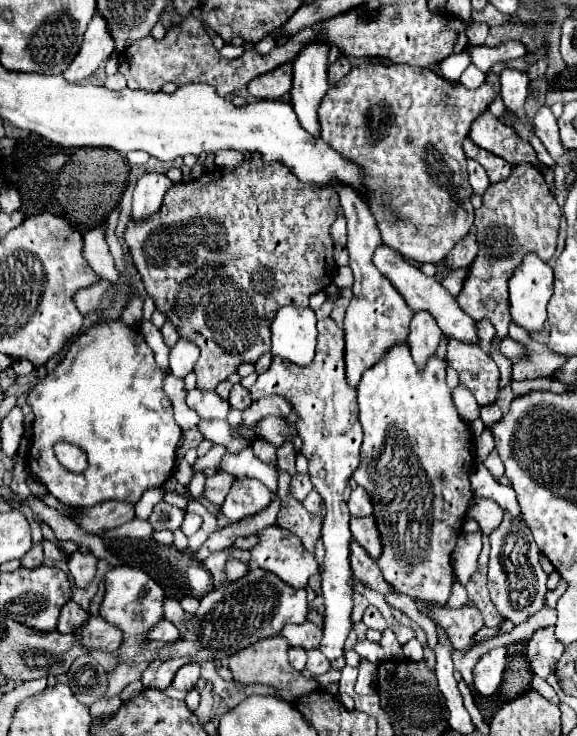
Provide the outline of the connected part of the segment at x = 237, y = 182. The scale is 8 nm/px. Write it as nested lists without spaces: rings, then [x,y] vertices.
[[[252,156],[250,162],[242,162],[234,170],[216,168],[196,180],[174,184],[166,192],[164,202],[158,212],[154,212],[152,216],[148,216],[144,220],[134,220],[134,218],[128,220],[128,226],[124,230],[124,242],[142,276],[146,292],[156,300],[156,308],[162,310],[168,316],[168,320],[178,328],[180,336],[192,340],[202,350],[200,358],[194,366],[194,372],[198,378],[198,388],[214,390],[222,380],[226,380],[230,374],[234,374],[240,364],[244,364],[244,362],[254,364],[264,352],[270,352],[270,322],[276,316],[278,308],[282,308],[286,304],[296,306],[296,308],[306,308],[308,298],[312,294],[316,294],[332,284],[336,270],[338,270],[334,256],[332,256],[332,240],[330,240],[330,226],[336,220],[336,208],[338,208],[338,194],[332,188],[328,188],[328,190],[324,188],[324,192],[316,192],[314,188],[308,188],[308,184],[300,184],[300,180],[296,180],[288,172],[288,168],[280,168],[280,164],[276,164],[276,168],[268,168],[268,164],[264,164],[260,160],[260,156]]]

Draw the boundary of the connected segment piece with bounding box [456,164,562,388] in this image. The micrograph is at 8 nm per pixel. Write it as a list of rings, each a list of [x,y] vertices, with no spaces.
[[[516,164],[512,174],[490,188],[482,196],[482,206],[476,210],[472,232],[478,240],[478,256],[468,268],[468,276],[456,302],[474,320],[490,320],[496,334],[492,340],[492,360],[500,368],[500,388],[512,382],[512,364],[500,352],[500,340],[508,334],[508,280],[522,264],[524,256],[534,252],[542,262],[548,262],[556,252],[558,228],[560,228],[560,206],[550,194],[544,174],[534,164]]]

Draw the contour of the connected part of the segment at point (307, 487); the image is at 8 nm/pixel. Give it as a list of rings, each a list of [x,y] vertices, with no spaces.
[[[294,474],[292,476],[292,482],[290,482],[290,494],[296,498],[296,500],[304,500],[308,496],[308,492],[312,490],[312,482],[306,474]]]

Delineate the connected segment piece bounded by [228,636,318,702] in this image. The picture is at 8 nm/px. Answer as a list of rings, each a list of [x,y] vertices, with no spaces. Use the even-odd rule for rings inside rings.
[[[272,636],[272,638],[264,638],[258,644],[250,644],[248,648],[236,652],[232,658],[228,658],[228,666],[234,674],[236,682],[242,684],[268,684],[272,688],[276,688],[278,696],[284,698],[286,702],[294,702],[302,696],[306,696],[308,692],[314,692],[318,688],[318,684],[314,680],[306,680],[298,670],[294,670],[288,662],[288,642],[282,636]]]

